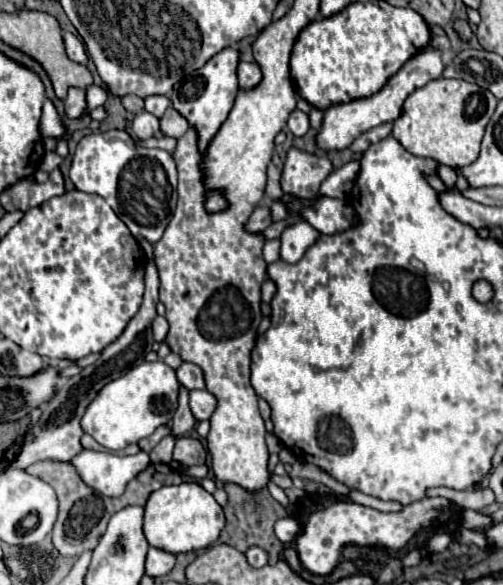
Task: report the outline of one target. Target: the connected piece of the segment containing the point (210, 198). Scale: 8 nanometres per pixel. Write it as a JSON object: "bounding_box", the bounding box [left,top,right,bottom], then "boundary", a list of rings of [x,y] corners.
{"bounding_box":[204,188,230,214],"boundary":[[[214,188],[214,190],[206,190],[206,198],[204,198],[204,208],[206,212],[214,214],[214,212],[224,212],[226,208],[230,208],[230,202],[226,200],[224,192]]]}

